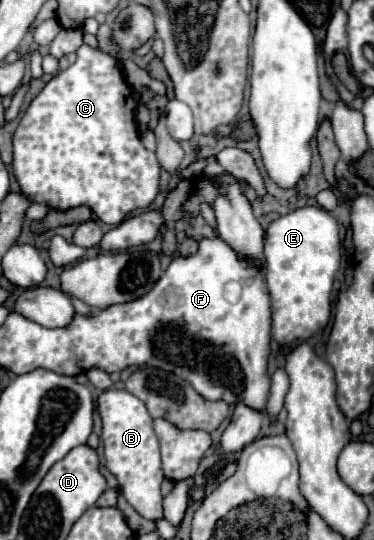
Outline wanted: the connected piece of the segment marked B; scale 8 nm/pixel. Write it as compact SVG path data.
M108 389L98 397L98 413L102 417L102 443L106 469L118 479L120 493L126 501L144 517L162 517L162 495L160 485L164 481L160 465L160 447L152 429L152 417L146 405L124 389Z

